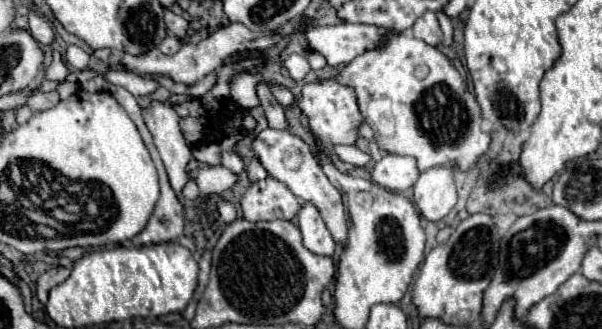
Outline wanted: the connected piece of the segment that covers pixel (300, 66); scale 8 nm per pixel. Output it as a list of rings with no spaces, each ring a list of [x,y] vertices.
[[[292,54],[292,56],[288,56],[288,58],[284,60],[284,66],[288,68],[290,78],[292,78],[296,84],[300,84],[300,82],[306,78],[306,74],[310,72],[310,64],[308,64],[308,60],[306,60],[304,56],[300,56],[300,54]]]

